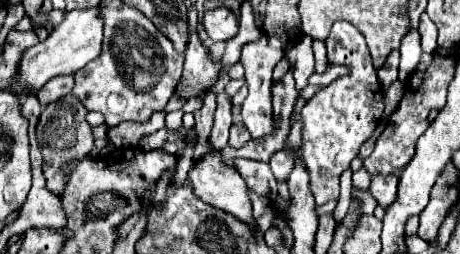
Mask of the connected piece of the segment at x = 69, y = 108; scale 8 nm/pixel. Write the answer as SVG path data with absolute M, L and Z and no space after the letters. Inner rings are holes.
M69 93L63 99L57 99L55 103L47 105L47 109L43 111L41 121L37 125L37 139L51 139L51 165L47 161L43 165L43 173L45 173L49 191L53 191L57 197L63 195L63 185L67 183L67 179L73 171L71 161L73 159L81 161L93 149L95 139L91 133L91 125L87 123L85 117L87 117L87 109L83 107L81 99L75 99L75 95Z

